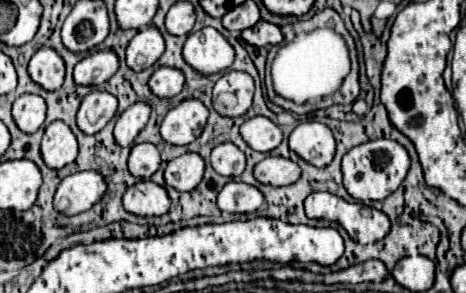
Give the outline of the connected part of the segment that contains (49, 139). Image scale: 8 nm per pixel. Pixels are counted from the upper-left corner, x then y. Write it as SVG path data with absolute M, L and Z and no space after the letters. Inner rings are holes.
M57 120L45 128L41 140L41 156L43 162L53 170L63 168L77 158L77 140L65 122Z

